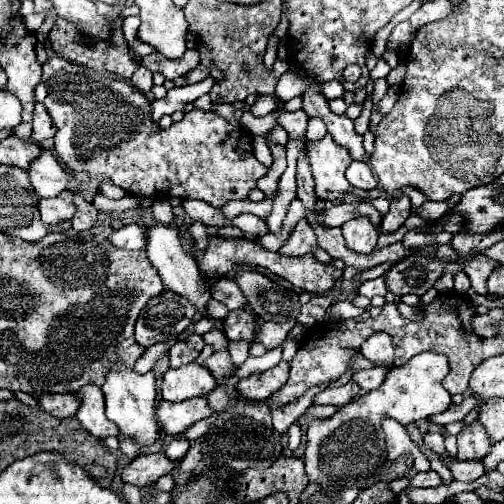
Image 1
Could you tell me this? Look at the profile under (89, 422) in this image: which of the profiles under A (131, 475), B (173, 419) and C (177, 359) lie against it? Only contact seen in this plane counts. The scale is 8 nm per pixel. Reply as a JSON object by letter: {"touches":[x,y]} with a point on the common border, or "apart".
{"A":"apart","B":"apart","C":"apart"}

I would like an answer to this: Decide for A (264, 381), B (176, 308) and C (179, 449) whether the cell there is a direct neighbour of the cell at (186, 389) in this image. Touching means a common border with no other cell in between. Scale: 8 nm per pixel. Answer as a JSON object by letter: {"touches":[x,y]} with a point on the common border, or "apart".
{"A":"apart","B":"apart","C":"apart"}

